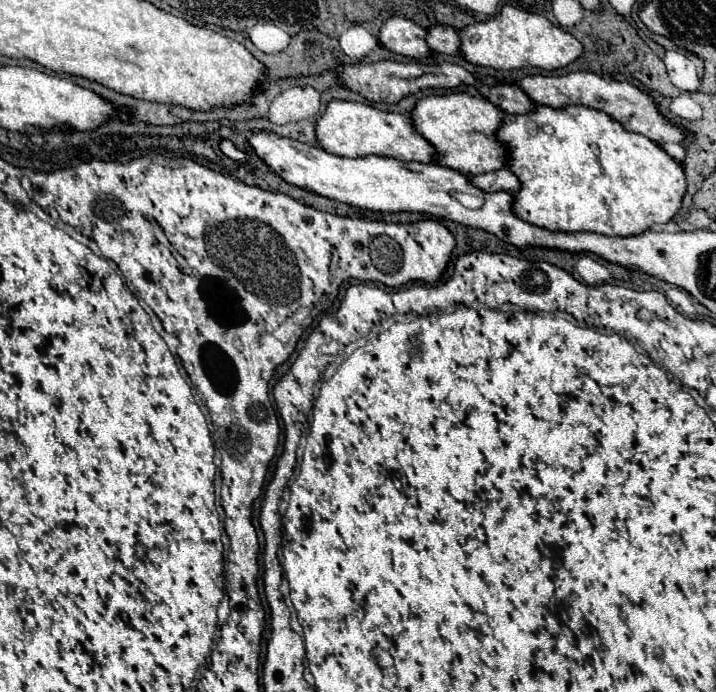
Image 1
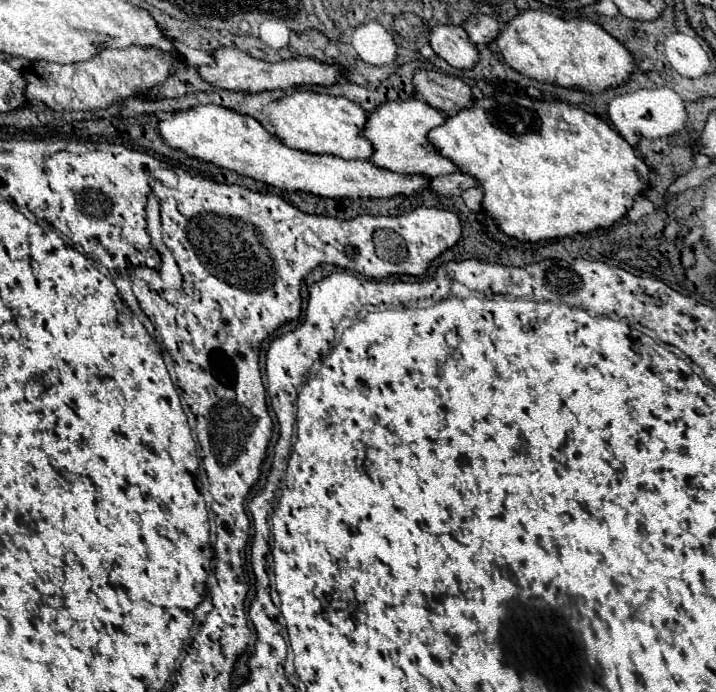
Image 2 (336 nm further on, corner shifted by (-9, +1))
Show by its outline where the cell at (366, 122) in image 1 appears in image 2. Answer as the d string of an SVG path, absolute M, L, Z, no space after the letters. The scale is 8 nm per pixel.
M296 91L268 105L266 115L274 125L274 133L292 149L308 153L328 153L342 159L370 159L374 147L360 135L368 113L354 101L346 97L320 95L310 91Z

